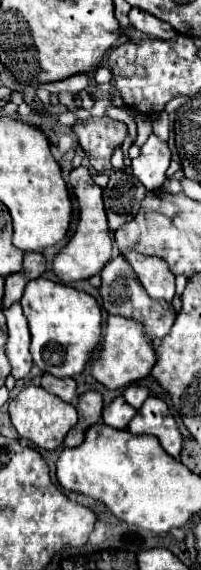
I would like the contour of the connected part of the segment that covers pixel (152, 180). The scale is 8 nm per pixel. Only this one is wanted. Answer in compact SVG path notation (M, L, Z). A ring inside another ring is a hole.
M150 134L144 146L140 148L140 156L132 160L132 172L148 190L158 190L166 180L168 164L170 164L168 146L156 134Z

